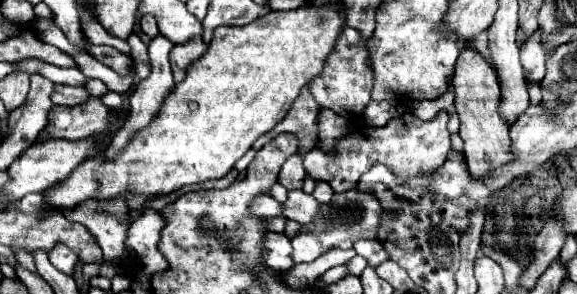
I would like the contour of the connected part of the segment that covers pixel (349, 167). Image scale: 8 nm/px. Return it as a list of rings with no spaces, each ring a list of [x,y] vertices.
[[[441,110],[433,120],[427,122],[401,116],[391,120],[391,124],[385,124],[383,128],[361,128],[349,132],[339,142],[339,160],[327,160],[321,148],[313,148],[311,152],[307,152],[305,170],[309,172],[309,176],[319,176],[319,180],[329,182],[335,194],[355,188],[361,174],[367,172],[375,162],[387,164],[397,176],[409,180],[421,172],[439,168],[447,160],[447,154],[451,150],[451,140],[449,140],[451,134],[447,130],[447,120],[449,120],[447,112]]]

